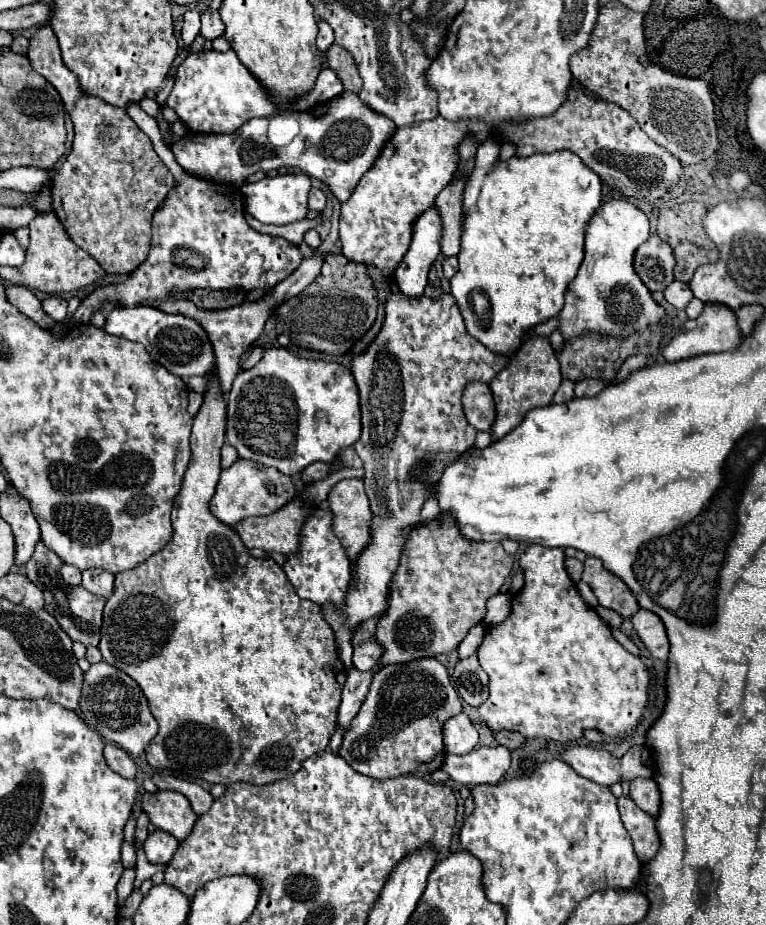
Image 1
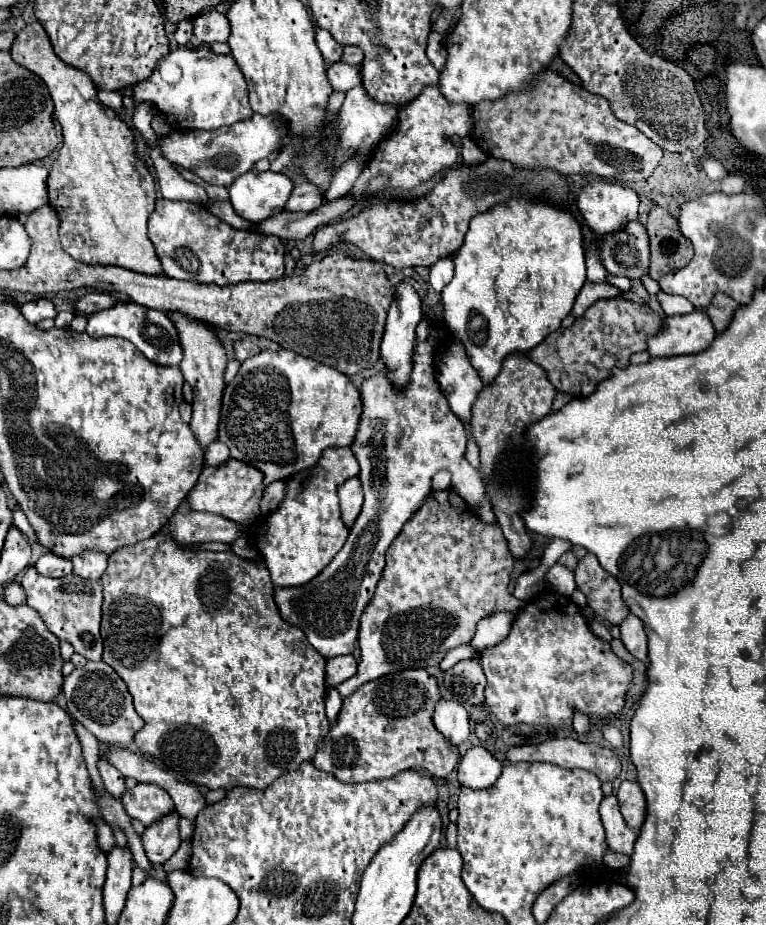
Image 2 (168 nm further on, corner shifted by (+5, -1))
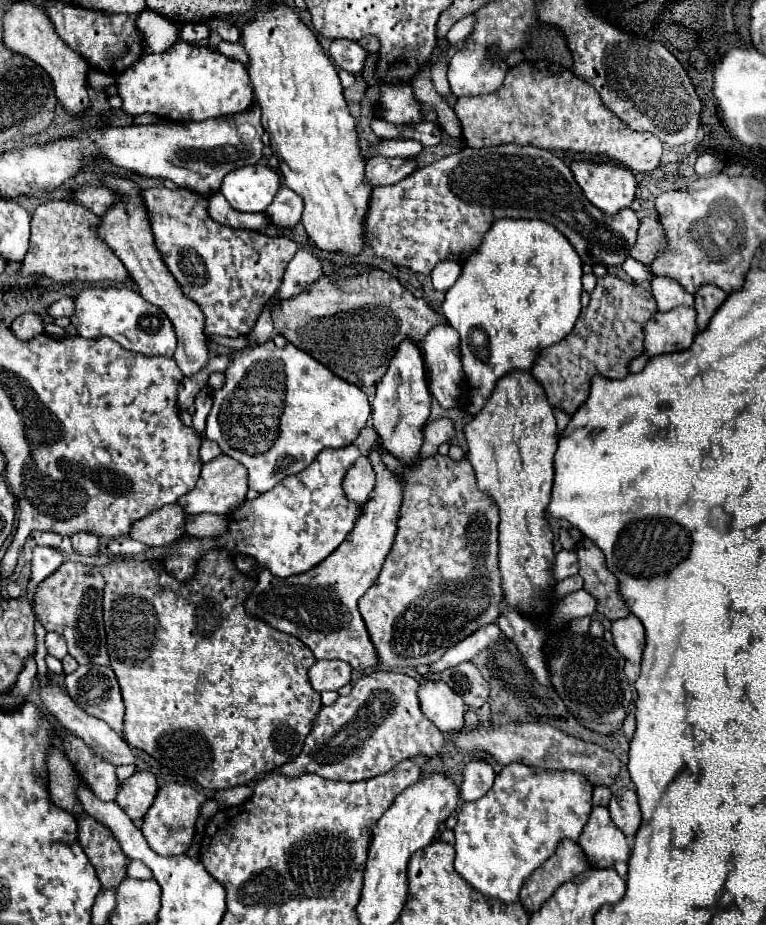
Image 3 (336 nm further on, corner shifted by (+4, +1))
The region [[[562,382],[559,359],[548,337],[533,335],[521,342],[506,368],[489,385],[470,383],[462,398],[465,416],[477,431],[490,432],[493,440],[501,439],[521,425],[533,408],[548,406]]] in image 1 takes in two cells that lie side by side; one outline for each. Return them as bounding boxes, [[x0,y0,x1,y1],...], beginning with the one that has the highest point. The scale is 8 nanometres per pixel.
[[488,335,561,440],[462,383,496,432]]

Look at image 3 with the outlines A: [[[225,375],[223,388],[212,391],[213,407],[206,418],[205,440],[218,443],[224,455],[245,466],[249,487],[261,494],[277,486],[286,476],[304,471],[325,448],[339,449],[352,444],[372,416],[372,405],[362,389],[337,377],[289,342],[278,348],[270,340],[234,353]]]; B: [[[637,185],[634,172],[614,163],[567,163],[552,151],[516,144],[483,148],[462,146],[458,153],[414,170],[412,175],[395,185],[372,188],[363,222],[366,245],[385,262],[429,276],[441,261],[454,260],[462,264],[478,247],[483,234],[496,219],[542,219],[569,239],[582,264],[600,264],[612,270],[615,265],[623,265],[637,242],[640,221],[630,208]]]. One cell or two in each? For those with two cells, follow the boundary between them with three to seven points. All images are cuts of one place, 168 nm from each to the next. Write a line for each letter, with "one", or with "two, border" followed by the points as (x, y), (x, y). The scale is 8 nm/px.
A: one
B: two, border (569, 163), (574, 180), (594, 206), (606, 214), (614, 214), (625, 207), (629, 208)

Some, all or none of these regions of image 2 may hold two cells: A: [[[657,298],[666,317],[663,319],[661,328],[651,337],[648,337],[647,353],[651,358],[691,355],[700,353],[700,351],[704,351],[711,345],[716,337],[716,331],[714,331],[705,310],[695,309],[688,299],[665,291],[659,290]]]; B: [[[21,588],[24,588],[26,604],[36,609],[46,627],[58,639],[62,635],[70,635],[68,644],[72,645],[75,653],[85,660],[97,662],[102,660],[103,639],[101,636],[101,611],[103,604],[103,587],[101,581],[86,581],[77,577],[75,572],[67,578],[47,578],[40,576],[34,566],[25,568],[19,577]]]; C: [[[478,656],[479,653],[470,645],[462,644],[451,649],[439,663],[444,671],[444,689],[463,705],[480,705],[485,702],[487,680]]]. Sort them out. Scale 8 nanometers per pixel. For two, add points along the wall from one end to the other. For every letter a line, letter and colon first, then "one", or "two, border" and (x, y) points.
A: two, border (695, 309), (685, 314), (666, 316)
B: one
C: two, border (477, 658), (468, 657), (459, 660), (444, 671)

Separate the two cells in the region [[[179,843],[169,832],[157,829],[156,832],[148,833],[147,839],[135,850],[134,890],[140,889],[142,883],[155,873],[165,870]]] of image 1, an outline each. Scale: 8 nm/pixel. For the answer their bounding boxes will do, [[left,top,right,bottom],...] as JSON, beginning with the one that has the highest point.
[[142,829,179,864],[133,845,167,890]]

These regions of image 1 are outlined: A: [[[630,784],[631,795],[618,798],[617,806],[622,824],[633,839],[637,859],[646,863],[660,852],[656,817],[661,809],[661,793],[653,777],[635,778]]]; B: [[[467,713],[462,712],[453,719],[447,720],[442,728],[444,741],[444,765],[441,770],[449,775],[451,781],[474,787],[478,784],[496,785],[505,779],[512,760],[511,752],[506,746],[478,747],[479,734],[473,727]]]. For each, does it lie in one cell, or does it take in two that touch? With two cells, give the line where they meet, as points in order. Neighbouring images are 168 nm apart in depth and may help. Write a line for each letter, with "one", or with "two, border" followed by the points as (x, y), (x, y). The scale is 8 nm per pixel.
A: two, border (630, 796), (643, 810), (655, 817)
B: two, border (477, 747), (460, 755), (445, 754)

